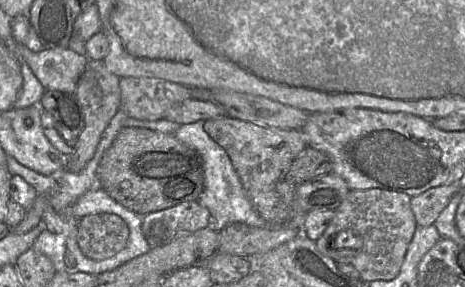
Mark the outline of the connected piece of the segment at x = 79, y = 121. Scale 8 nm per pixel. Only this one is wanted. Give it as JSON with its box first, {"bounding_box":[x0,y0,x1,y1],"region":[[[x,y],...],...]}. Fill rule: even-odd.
{"bounding_box":[40,90,84,147],"region":[[[44,90],[40,102],[42,109],[52,115],[57,131],[74,147],[84,127],[84,114],[77,95],[59,90]]]}

